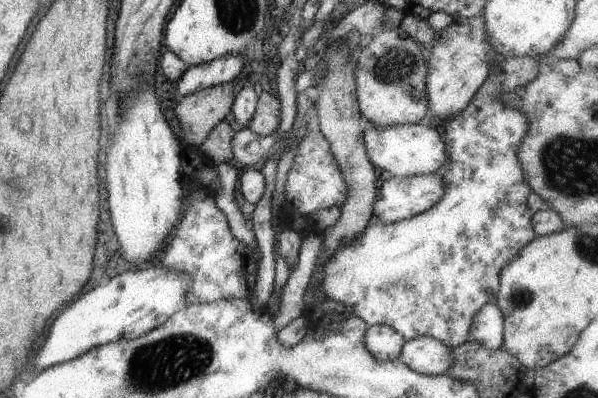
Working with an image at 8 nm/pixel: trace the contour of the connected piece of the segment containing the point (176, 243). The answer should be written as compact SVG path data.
M183 180L182 189L185 209L179 223L171 231L161 256L154 263L187 273L187 305L221 299L250 299L257 281L257 253L235 238L211 192L195 181Z

